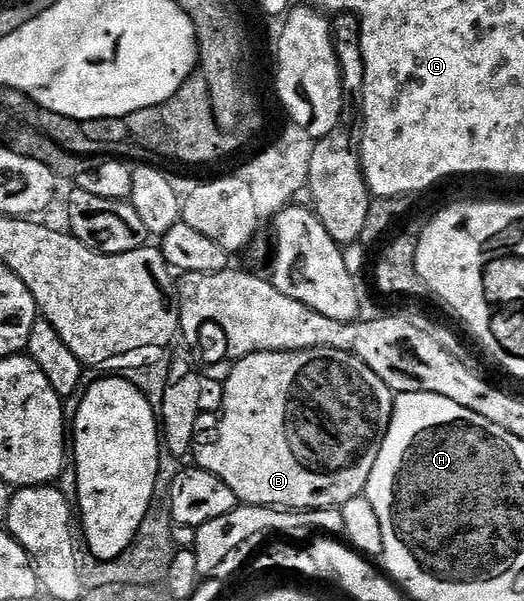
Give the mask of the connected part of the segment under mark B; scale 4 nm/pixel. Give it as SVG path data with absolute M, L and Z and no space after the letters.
M334 348L255 352L245 359L235 360L231 366L233 366L232 372L229 373L228 379L223 380L224 401L218 411L220 424L216 427L216 444L211 447L210 444L204 443L201 447L199 444L195 448L195 466L214 473L222 481L226 481L226 485L230 485L230 489L234 489L236 500L249 507L283 507L285 511L317 511L331 507L343 509L346 501L361 498L370 473L374 469L374 461L378 461L380 446L384 440L384 434L388 431L388 422L392 416L394 393L384 384L382 377L378 377L378 373L374 373L374 369L368 368L363 361L351 355L350 352L342 352Z

